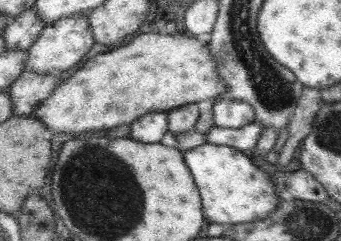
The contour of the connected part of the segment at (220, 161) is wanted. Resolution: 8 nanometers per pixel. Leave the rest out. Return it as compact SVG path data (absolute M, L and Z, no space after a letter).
M205 142L182 154L198 186L202 211L212 223L232 225L266 219L279 205L273 177L257 167L243 151Z

